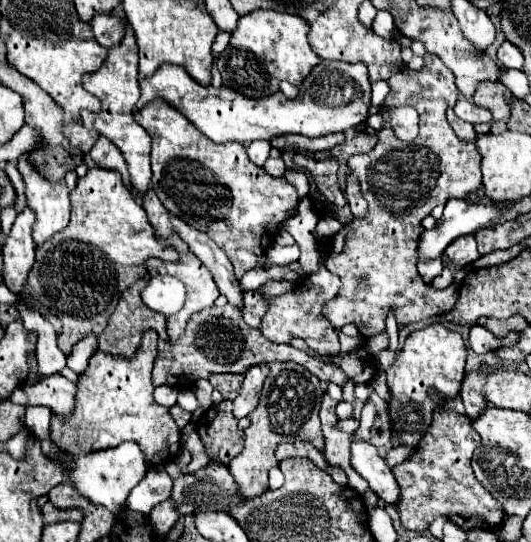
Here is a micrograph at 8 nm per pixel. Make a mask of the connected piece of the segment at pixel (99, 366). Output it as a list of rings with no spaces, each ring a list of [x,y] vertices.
[[[144,331],[140,351],[134,359],[120,359],[118,355],[106,355],[96,351],[90,357],[88,369],[78,379],[76,409],[68,421],[52,415],[50,435],[68,453],[92,453],[110,447],[118,447],[124,441],[136,441],[144,451],[148,467],[164,467],[174,461],[180,449],[180,427],[170,417],[168,409],[154,401],[154,385],[150,381],[152,363],[156,357],[156,331]]]

